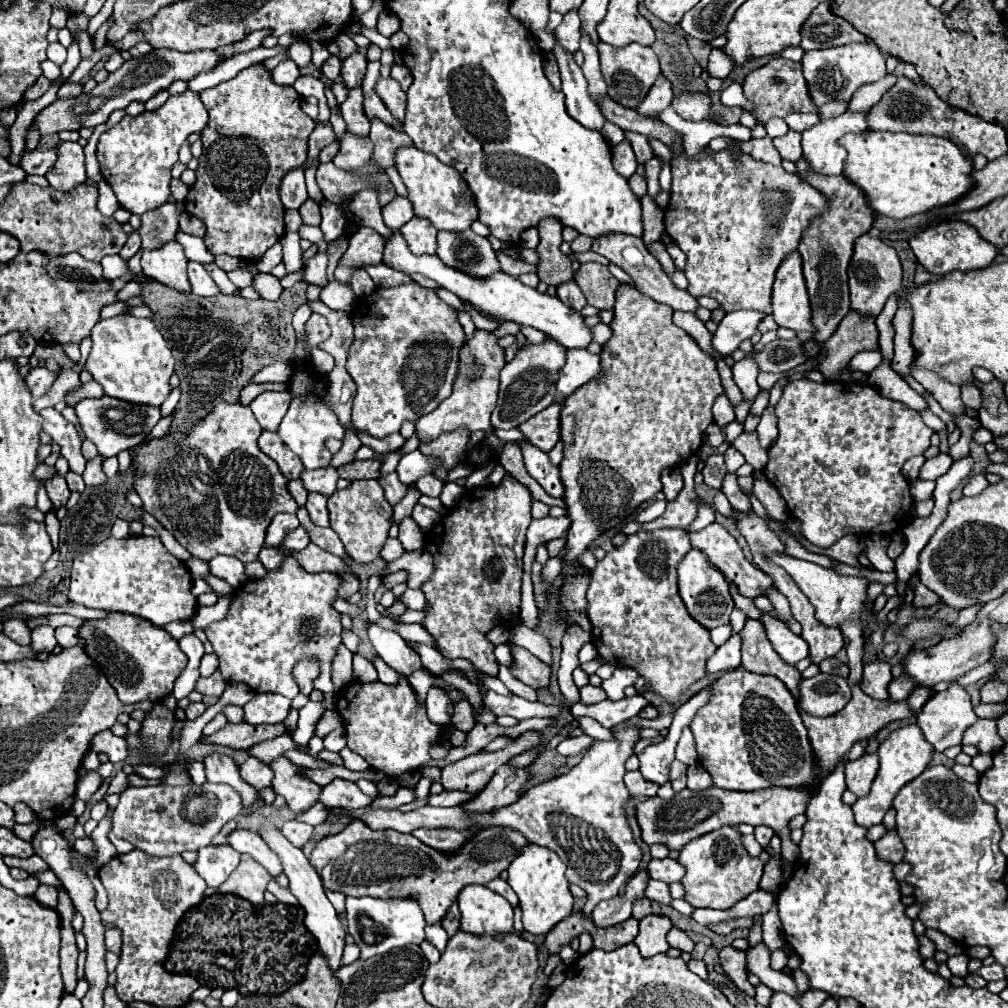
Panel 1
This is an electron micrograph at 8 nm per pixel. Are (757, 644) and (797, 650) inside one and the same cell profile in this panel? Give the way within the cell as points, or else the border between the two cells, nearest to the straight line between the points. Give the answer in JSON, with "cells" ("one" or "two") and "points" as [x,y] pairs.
{"cells":"two","points":[[760,620],[762,625],[764,625],[766,637],[770,640],[774,651],[788,665],[795,666]]}

